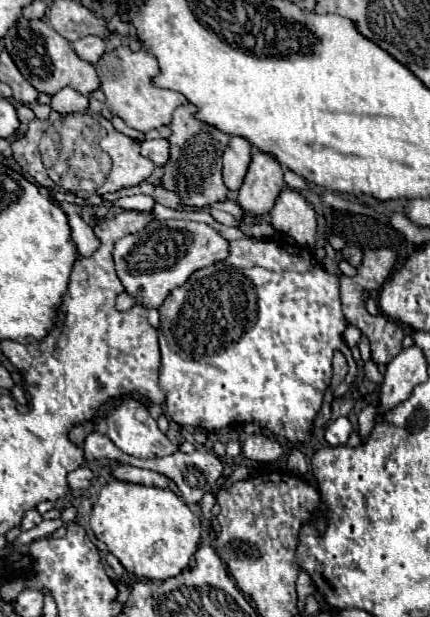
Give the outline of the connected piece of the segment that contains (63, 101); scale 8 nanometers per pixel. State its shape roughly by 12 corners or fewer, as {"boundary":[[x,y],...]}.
{"boundary":[[74,88],[52,96],[58,114],[86,112],[90,98]]}

